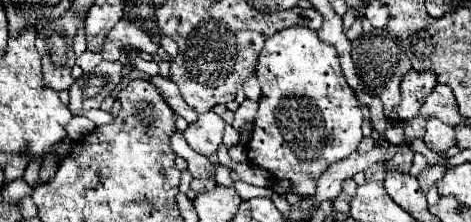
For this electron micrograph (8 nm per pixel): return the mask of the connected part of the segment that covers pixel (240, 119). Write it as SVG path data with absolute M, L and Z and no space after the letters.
M245 100L245 102L237 108L237 112L235 112L235 120L233 120L231 126L241 134L241 128L245 128L245 124L253 122L253 118L255 118L257 111L258 102L255 102L255 100Z

